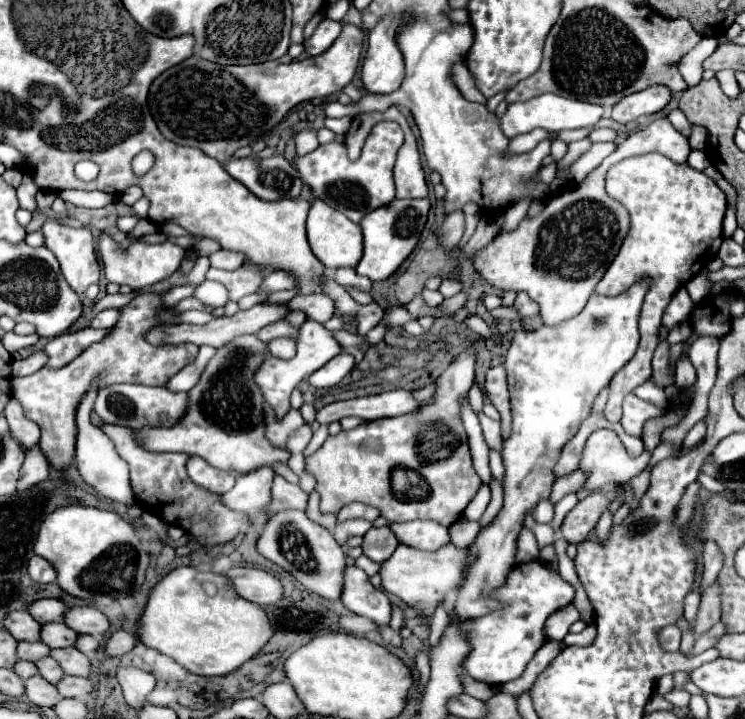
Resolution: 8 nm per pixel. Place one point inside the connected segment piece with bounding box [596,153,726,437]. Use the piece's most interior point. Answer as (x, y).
(676, 212)

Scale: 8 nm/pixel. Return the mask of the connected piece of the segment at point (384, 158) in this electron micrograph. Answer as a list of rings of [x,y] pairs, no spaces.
[[[378,123],[372,129],[370,137],[366,139],[362,155],[356,161],[350,161],[346,157],[346,147],[340,141],[320,145],[316,151],[312,151],[304,157],[296,157],[294,161],[296,161],[296,169],[302,177],[302,181],[310,187],[310,191],[314,193],[316,199],[322,199],[336,211],[344,213],[350,221],[360,223],[360,219],[366,213],[370,213],[394,199],[392,169],[394,169],[396,153],[402,147],[402,139],[404,139],[404,135],[402,135],[402,129],[398,127],[398,123]]]

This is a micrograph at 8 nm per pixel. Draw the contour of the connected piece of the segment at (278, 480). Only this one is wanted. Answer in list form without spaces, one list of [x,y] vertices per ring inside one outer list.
[[[274,477],[274,485],[272,485],[272,501],[268,503],[266,511],[274,513],[274,511],[282,511],[282,509],[306,509],[306,501],[308,501],[308,493],[304,493],[298,485],[288,483],[282,477]]]

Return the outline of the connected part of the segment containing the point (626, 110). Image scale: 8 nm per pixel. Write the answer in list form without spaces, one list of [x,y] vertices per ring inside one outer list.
[[[654,85],[646,91],[626,95],[612,107],[612,119],[618,123],[630,123],[642,115],[652,115],[662,111],[670,101],[670,89]]]

